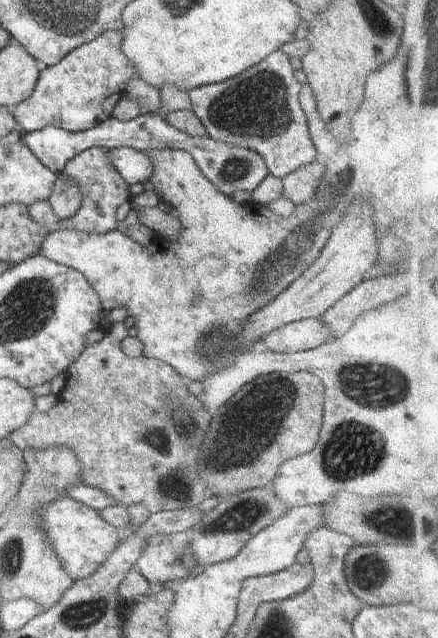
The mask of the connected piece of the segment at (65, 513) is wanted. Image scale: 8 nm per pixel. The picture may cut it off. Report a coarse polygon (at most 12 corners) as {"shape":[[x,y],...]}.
{"shape":[[75,499],[45,505],[47,533],[71,581],[93,575],[118,530]]}

